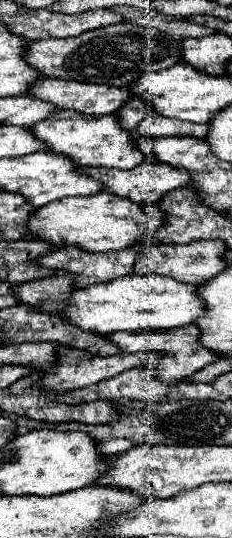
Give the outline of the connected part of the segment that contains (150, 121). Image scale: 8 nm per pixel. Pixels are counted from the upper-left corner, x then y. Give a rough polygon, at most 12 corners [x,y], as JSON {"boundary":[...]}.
{"boundary":[[150,114],[138,124],[142,136],[204,138],[208,124]]}

